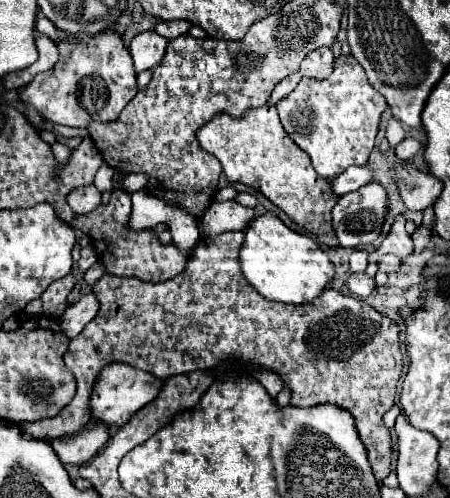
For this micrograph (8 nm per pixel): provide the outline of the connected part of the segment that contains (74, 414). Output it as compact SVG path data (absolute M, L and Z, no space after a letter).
M224 232L218 236L204 236L198 240L194 252L188 256L184 272L160 284L146 284L136 278L122 278L104 274L94 286L92 292L100 300L100 312L96 318L72 338L64 364L74 372L78 380L78 392L70 404L54 418L22 424L22 432L38 438L52 440L66 434L78 432L84 424L90 422L90 396L94 390L96 376L106 364L126 362L134 368L146 370L162 380L176 374L188 374L194 370L216 372L220 362L232 360L240 368L232 368L232 374L246 374L242 364L260 366L264 370L276 372L284 386L290 388L290 406L316 406L316 404L334 404L352 414L356 422L358 436L368 452L372 472L378 482L390 474L390 456L392 456L392 436L390 430L382 424L384 412L388 412L396 398L396 384L402 374L402 352L400 352L400 328L394 320L376 312L368 302L344 296L338 290L324 290L314 304L284 304L272 302L260 296L248 280L242 276L238 252L242 248L242 232Z

